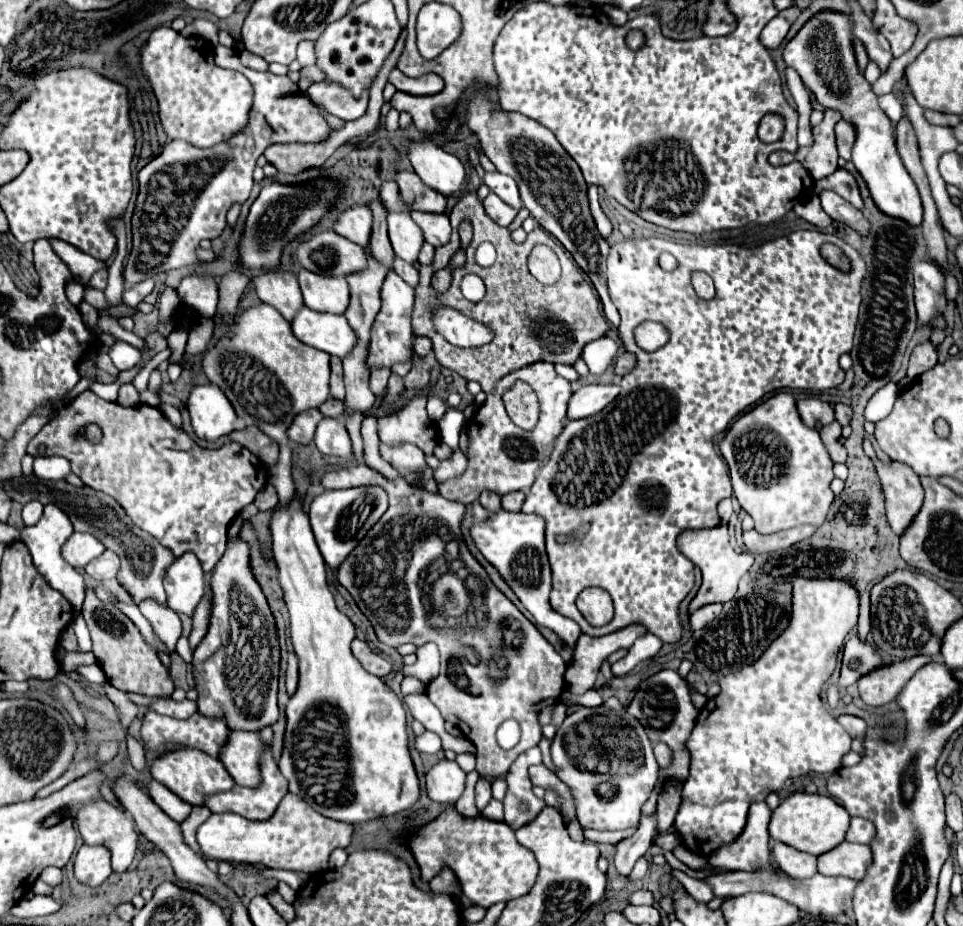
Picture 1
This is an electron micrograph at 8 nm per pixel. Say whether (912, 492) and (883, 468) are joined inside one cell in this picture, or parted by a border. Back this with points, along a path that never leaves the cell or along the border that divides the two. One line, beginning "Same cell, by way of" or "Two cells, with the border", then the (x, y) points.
Same cell, by way of (899, 484)

